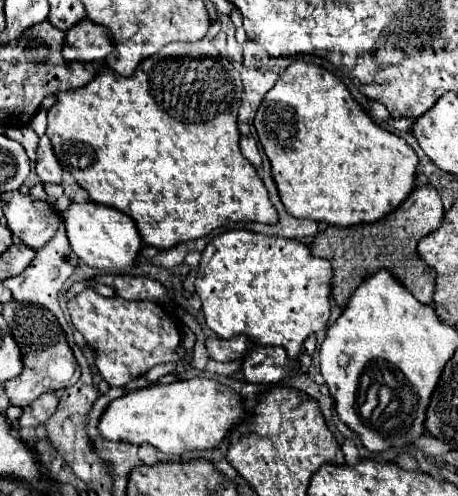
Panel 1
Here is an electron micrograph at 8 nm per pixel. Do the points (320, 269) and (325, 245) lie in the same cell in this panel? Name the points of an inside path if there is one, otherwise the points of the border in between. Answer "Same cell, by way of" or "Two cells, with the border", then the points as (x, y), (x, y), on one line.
Two cells, with the border (310, 247), (310, 251), (313, 256), (324, 258), (331, 262), (332, 278), (330, 281), (330, 289), (332, 293)

